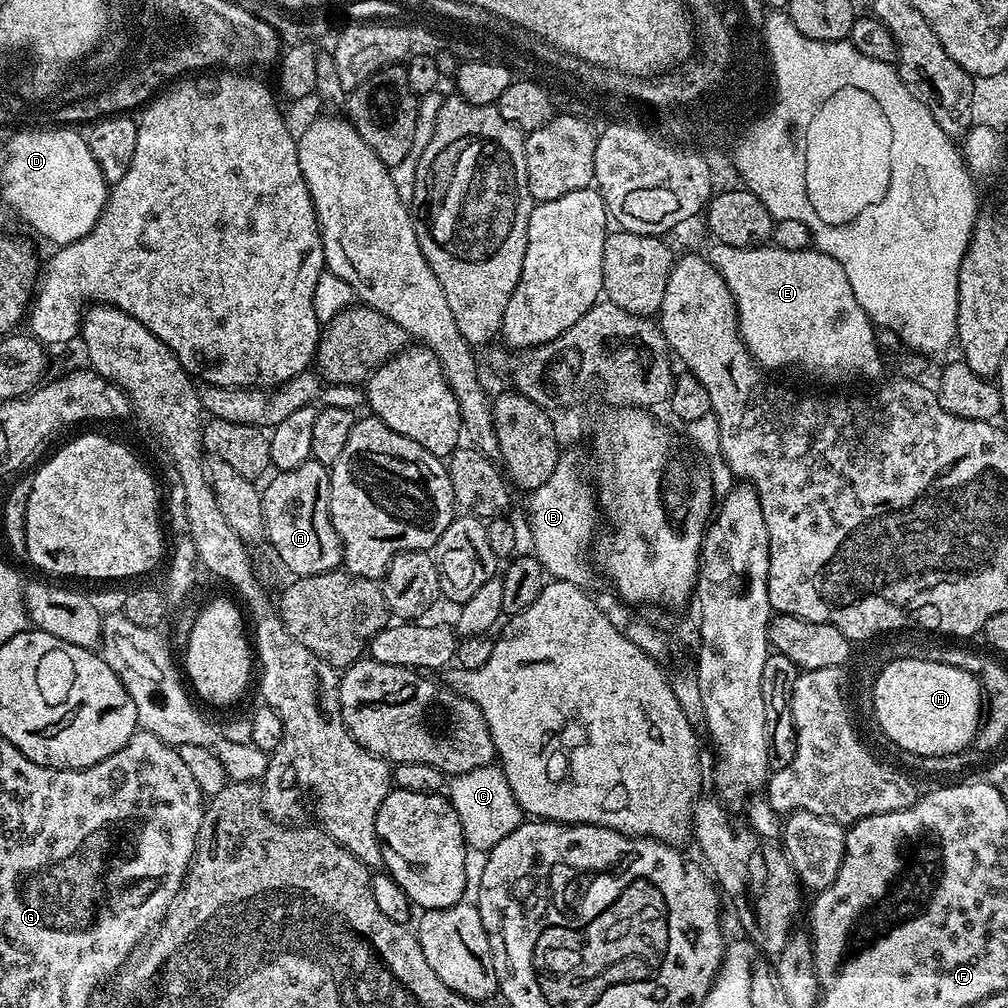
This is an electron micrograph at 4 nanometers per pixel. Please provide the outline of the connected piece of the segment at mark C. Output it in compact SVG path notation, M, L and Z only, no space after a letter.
M487 764L478 770L451 777L446 795L458 814L458 822L462 822L464 843L473 853L487 854L506 838L506 834L514 834L514 830L525 823L526 813L514 798L514 790L510 790L510 782L506 782L506 774L499 766Z

